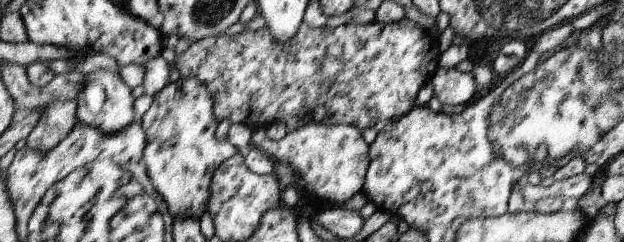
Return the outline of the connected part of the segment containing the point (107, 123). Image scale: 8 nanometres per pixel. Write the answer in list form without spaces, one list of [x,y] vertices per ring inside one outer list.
[[[99,70],[89,73],[89,80],[78,96],[78,113],[80,122],[99,129],[104,135],[116,135],[124,131],[133,122],[137,122],[135,99],[131,95],[132,88],[126,85],[120,74]]]

